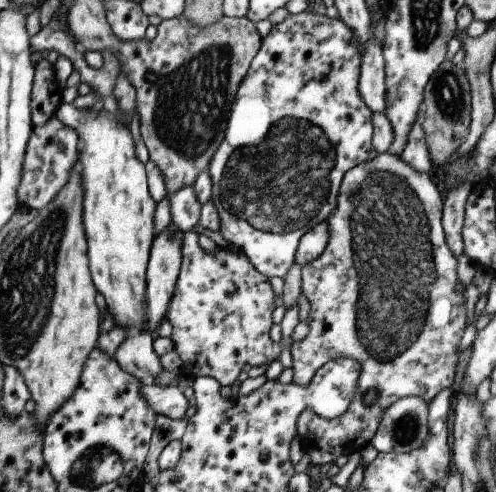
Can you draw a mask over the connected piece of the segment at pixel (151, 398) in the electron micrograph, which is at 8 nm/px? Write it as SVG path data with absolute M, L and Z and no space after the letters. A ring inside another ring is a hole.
M151 381L141 382L143 395L147 403L157 414L167 416L171 419L188 418L186 412L190 404L186 395L177 386L160 387Z

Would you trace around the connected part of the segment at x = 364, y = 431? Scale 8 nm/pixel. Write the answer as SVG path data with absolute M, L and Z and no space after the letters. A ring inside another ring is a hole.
M388 152L378 153L373 160L363 162L346 172L343 176L337 198L336 208L327 218L330 238L325 251L318 259L313 260L301 268L301 277L303 280L302 294L308 298L311 304L308 317L311 331L304 340L292 342L293 382L296 384L308 386L314 378L315 372L318 372L318 369L322 368L323 364L331 360L338 361L340 356L356 361L359 363L359 368L361 369L355 393L344 414L333 419L325 419L311 405L305 411L302 411L302 414L297 420L297 434L299 435L299 441L304 454L306 453L310 456L310 466L318 465L323 469L335 463L336 459L340 458L340 456L346 455L349 457L354 452L360 453L364 446L371 444L371 440L376 434L384 411L391 404L394 404L394 401L407 396L420 396L420 398L423 398L429 403L443 388L450 388L450 385L454 382L454 374L456 374L454 368L456 362L458 362L461 338L467 327L466 324L468 324L468 314L464 307L464 300L466 300L464 297L465 286L458 279L458 270L456 269L458 259L453 253L453 250L447 245L445 230L441 223L444 200L442 200L442 194L440 194L437 184L432 181L430 176L416 172L399 156L391 155ZM368 389L376 389L379 394L379 399L371 407L366 406L363 401L364 393Z

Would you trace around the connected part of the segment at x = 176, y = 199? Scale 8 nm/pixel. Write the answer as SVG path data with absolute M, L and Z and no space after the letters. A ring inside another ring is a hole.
M184 187L173 195L168 195L171 203L171 223L180 231L192 231L199 224L201 204L197 199L195 188Z

